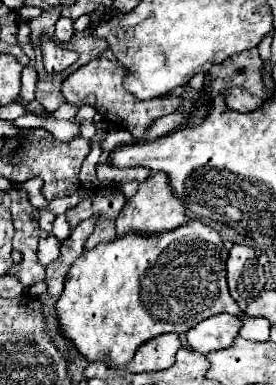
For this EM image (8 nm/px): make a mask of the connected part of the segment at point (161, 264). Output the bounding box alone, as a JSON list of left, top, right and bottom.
[55,219,245,367]

